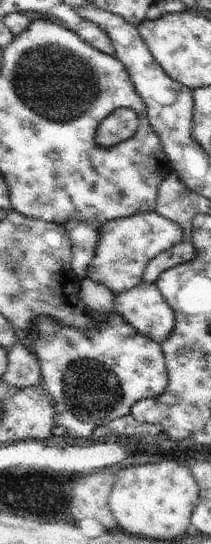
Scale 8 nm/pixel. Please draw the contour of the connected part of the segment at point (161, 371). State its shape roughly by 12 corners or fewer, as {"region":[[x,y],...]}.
{"region":[[119,313],[41,315],[25,338],[55,425],[92,438],[167,387],[160,345]]}

